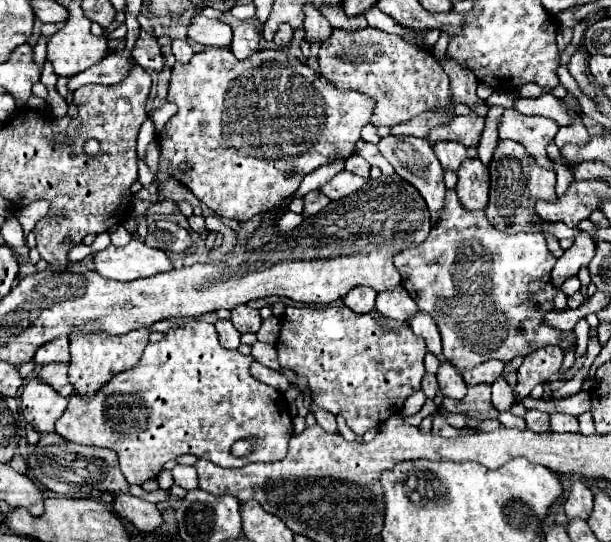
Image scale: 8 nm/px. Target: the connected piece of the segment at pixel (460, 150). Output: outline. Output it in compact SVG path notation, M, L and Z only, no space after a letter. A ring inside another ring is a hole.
M436 142L434 154L438 156L442 168L450 168L450 170L458 170L460 162L466 158L466 146L460 142Z

